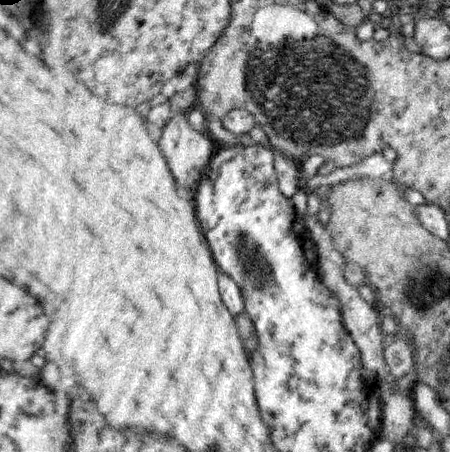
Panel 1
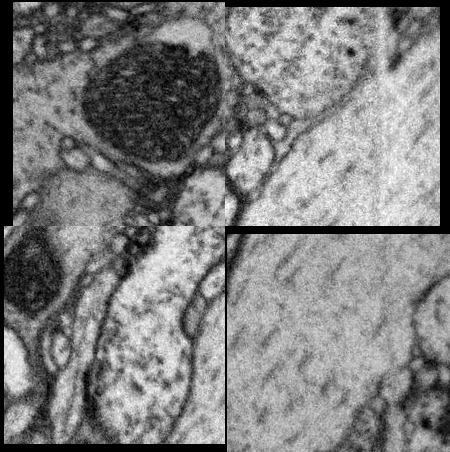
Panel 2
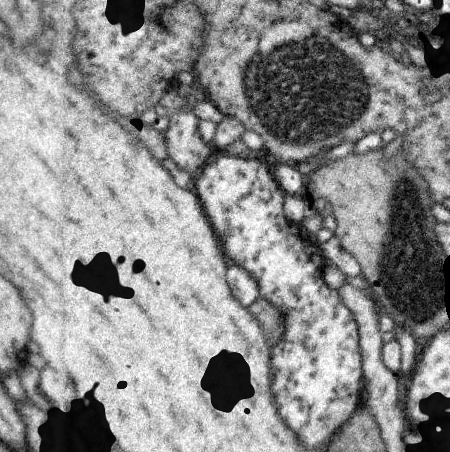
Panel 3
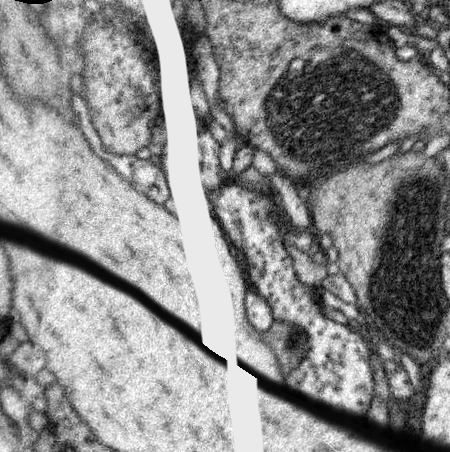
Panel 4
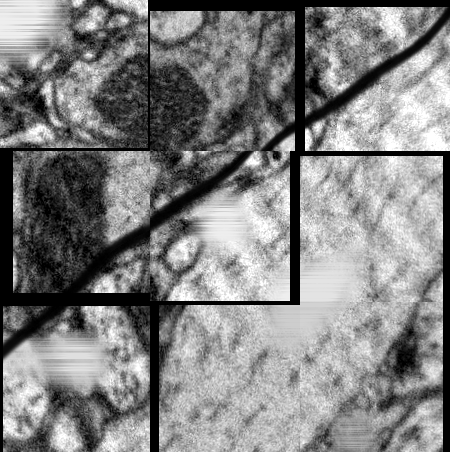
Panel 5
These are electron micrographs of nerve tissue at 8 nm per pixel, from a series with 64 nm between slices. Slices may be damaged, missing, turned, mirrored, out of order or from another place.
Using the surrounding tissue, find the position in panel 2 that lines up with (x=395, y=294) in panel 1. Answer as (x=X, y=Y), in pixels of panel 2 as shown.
(x=56, y=290)

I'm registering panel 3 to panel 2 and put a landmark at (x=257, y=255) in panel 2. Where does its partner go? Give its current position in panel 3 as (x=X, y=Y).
(x=191, y=251)

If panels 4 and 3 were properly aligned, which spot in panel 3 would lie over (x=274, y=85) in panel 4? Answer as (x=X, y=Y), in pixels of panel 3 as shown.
(x=250, y=65)

